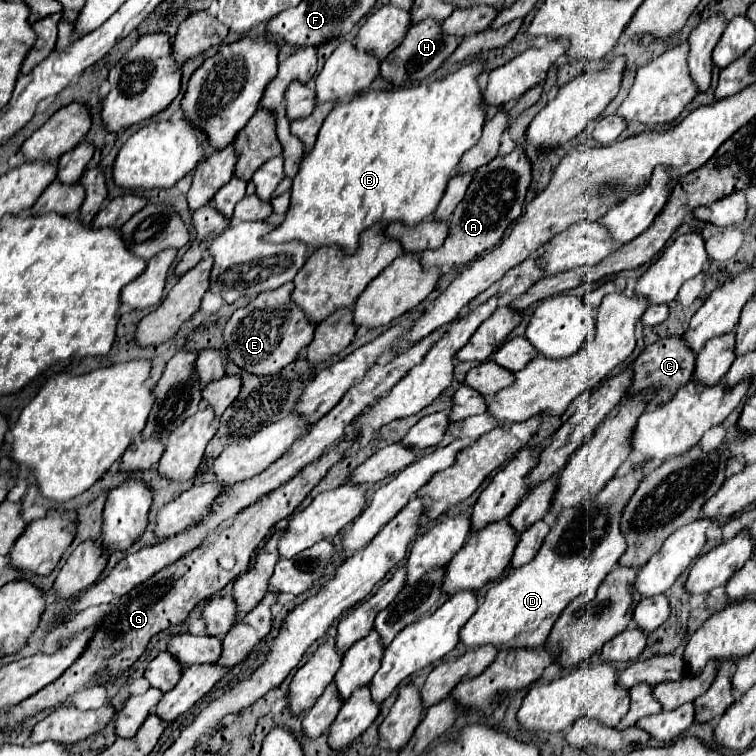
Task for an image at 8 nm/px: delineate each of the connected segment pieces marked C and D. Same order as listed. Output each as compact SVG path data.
M663 337L653 345L645 347L645 351L633 361L633 385L629 393L655 389L657 401L669 401L671 395L691 379L693 371L695 371L695 353L691 351L691 347L687 347L687 343L683 343L683 337Z
M633 465L625 475L615 475L615 479L611 479L595 499L585 499L585 507L579 505L563 511L563 515L555 519L555 525L545 537L539 553L527 565L511 569L503 581L495 583L487 591L485 601L461 629L461 643L469 649L487 643L497 647L503 645L507 649L543 645L561 611L577 595L587 591L591 577L601 585L625 553L627 541L621 533L619 517L643 477L645 471L635 471Z

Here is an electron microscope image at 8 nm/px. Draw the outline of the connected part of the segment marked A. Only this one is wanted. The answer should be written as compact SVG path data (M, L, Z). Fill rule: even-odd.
M515 145L515 149L507 155L497 155L491 163L477 169L477 175L473 179L473 173L455 173L447 185L447 191L435 211L435 219L447 219L451 231L445 239L445 243L437 249L427 249L421 255L421 263L425 267L455 267L465 265L473 261L477 255L481 255L487 249L493 249L505 235L505 229L519 219L525 193L531 181L531 161L525 155L525 149L521 145ZM467 191L467 195L465 195ZM465 195L465 199L463 199ZM457 207L457 209L455 209Z

